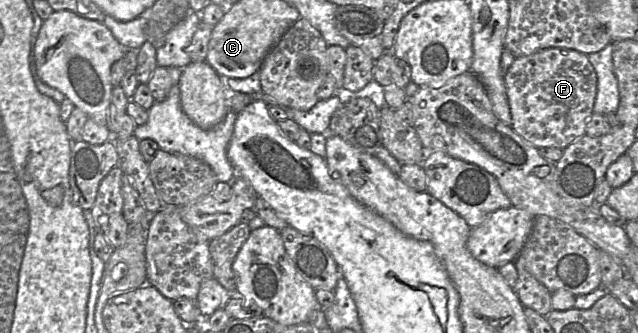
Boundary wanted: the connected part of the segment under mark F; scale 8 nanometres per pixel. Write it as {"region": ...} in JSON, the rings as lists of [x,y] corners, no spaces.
{"region":[[[551,47],[517,57],[505,74],[504,83],[511,127],[535,147],[564,149],[585,135],[597,91],[597,76],[586,54]]]}

